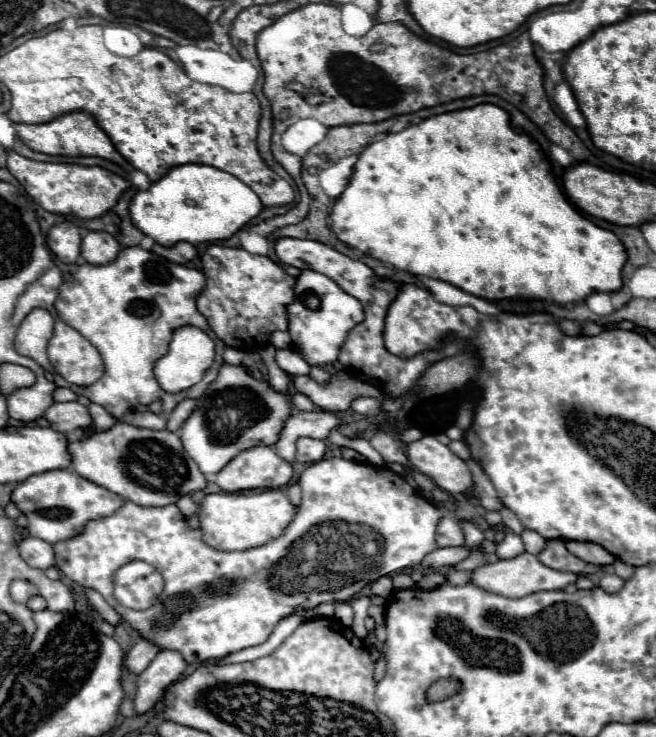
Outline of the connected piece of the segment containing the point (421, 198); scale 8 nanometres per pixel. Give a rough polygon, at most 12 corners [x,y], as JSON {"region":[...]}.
{"region":[[476,105],[388,133],[346,245],[488,301],[620,289],[624,245]]}

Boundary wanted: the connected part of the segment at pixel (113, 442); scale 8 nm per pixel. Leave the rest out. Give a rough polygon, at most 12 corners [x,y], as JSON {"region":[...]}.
{"region":[[168,429],[68,441],[80,477],[142,507],[206,487]]}

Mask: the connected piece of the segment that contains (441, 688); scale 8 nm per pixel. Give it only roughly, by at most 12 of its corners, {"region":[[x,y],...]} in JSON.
{"region":[[440,679],[434,683],[432,701],[442,701],[458,693],[456,679]]}

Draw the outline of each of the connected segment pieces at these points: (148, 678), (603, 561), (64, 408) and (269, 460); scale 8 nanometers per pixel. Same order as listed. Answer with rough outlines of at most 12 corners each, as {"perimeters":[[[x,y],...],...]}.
{"perimeters":[[[160,649],[138,675],[136,715],[150,711],[188,663]],[[566,541],[566,549],[582,561],[612,565],[616,557],[590,541]],[[78,401],[54,403],[44,419],[54,431],[74,431],[92,425]],[[270,445],[238,453],[216,477],[222,491],[278,489],[292,465]]]}

